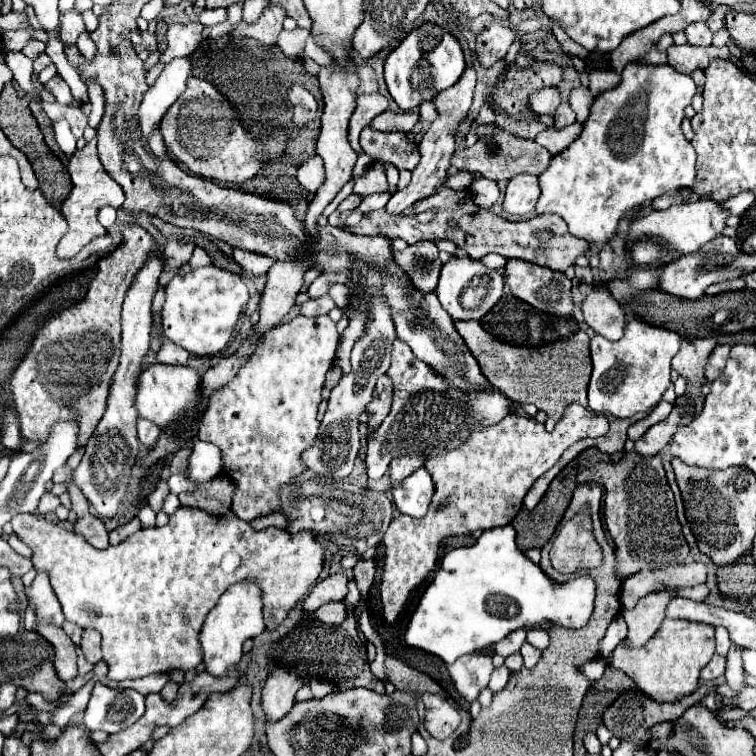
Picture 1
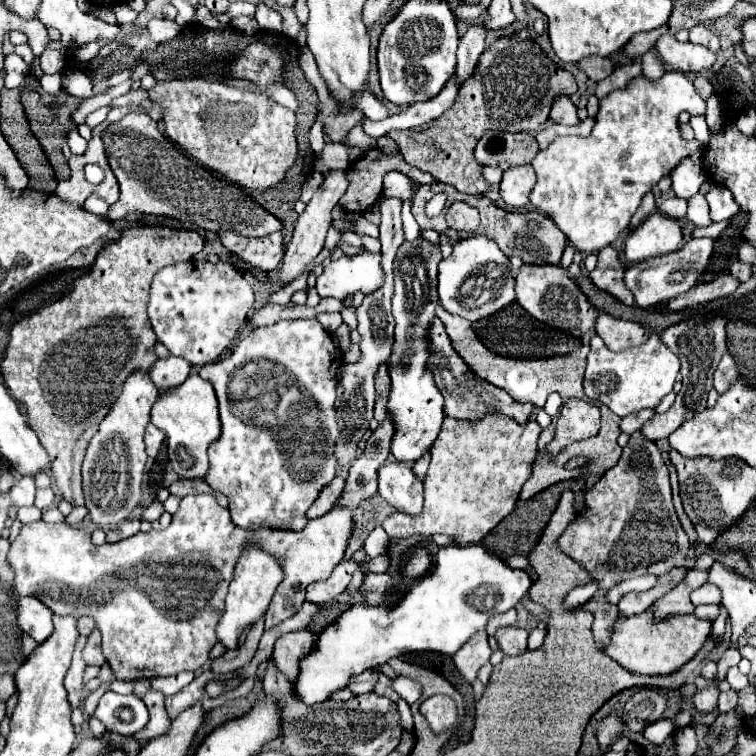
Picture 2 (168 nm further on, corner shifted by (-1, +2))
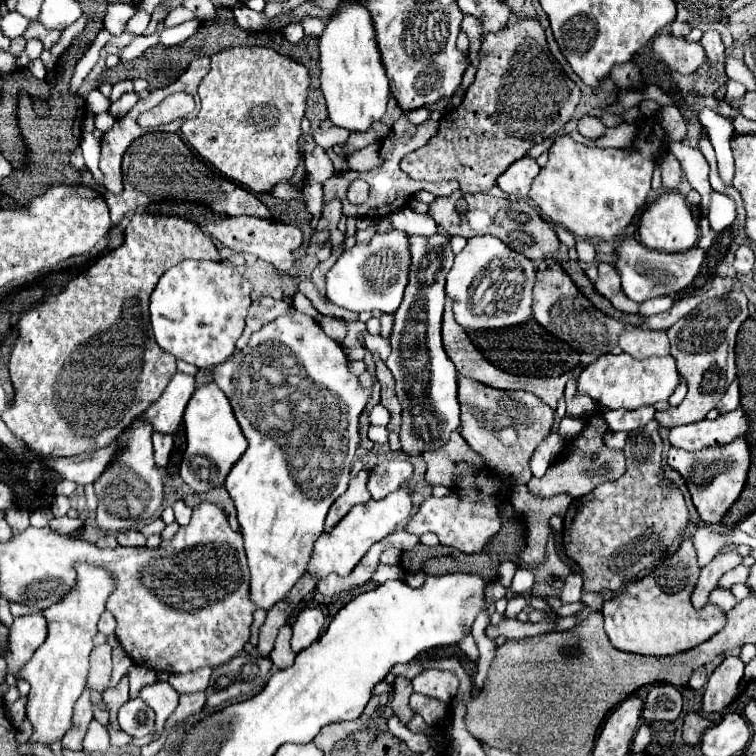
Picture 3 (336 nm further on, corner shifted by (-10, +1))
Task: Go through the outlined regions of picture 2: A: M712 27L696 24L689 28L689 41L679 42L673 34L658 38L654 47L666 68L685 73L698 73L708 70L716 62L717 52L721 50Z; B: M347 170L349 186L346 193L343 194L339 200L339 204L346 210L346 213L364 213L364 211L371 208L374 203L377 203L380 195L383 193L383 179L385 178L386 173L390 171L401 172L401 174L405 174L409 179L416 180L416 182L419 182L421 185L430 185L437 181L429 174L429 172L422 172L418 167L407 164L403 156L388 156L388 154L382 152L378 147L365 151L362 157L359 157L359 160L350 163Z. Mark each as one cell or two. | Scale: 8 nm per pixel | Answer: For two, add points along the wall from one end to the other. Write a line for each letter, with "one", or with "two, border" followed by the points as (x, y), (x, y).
A: two, border (688, 41), (704, 45), (716, 52)
B: one

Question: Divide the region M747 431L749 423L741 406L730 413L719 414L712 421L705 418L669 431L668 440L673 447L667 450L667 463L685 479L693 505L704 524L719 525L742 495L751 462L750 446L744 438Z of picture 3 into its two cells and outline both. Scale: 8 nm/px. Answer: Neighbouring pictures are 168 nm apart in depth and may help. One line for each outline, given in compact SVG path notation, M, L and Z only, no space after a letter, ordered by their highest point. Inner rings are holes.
M739 406L713 419L703 419L690 425L680 425L669 431L669 443L678 449L698 452L703 449L726 445L749 431L745 412Z
M736 437L726 445L703 449L698 452L684 451L676 447L667 450L667 463L675 469L687 484L693 505L702 523L719 525L725 513L738 501L747 481L750 468L750 446L746 438Z

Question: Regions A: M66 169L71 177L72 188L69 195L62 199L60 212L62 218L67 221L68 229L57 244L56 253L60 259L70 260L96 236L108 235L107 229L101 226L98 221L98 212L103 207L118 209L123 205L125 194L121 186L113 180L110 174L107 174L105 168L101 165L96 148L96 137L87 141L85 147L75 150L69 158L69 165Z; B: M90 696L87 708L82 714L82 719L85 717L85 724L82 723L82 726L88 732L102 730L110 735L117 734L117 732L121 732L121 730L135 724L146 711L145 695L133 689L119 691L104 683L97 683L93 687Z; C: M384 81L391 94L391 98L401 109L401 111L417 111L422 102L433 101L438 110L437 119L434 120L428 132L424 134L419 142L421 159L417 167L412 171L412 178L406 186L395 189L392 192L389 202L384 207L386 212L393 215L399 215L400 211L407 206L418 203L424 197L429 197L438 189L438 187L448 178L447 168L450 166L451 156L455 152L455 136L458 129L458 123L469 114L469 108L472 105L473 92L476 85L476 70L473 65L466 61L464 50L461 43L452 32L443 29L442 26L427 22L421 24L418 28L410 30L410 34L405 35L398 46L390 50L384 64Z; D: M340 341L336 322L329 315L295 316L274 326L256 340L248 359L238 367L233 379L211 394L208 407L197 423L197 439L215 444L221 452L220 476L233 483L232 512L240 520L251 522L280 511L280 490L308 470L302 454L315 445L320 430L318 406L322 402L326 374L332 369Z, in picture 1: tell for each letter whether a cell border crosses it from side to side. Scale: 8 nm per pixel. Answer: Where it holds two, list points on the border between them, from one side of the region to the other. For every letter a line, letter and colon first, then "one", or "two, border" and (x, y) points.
A: one
B: one
C: two, border (467, 62), (462, 74), (456, 81), (443, 89), (432, 100)
D: one

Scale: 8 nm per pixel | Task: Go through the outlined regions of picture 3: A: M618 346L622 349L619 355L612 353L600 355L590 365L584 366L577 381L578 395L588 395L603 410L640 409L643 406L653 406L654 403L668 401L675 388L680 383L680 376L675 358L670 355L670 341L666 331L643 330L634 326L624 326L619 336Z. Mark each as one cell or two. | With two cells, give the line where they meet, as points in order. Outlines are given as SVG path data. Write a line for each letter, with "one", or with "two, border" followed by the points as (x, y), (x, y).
A: two, border (623, 352), (638, 359), (653, 355), (662, 356), (669, 354)

